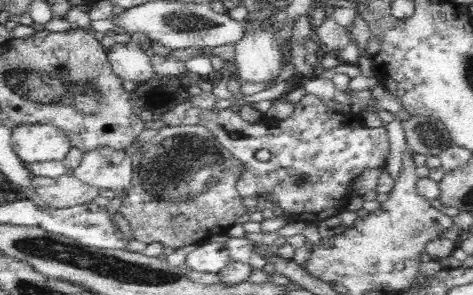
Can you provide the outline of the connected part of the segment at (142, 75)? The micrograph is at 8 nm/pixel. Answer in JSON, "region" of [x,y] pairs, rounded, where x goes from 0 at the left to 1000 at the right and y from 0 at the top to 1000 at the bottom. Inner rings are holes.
{"region":[[[277,136],[264,153],[241,146],[226,173],[226,200],[239,244],[260,271],[292,285],[330,258],[317,197],[296,153]]]}

